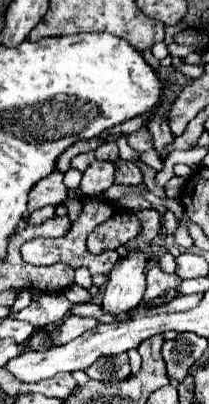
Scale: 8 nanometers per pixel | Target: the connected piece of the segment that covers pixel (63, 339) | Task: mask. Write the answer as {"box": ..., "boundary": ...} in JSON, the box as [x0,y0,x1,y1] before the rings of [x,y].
{"box":[50,314,100,346],"boundary":[[[70,314],[70,316],[66,316],[64,324],[62,324],[56,332],[52,332],[50,344],[52,344],[52,346],[68,344],[70,340],[82,336],[84,332],[92,330],[92,328],[98,326],[98,324],[100,324],[100,322],[94,320],[94,318],[84,318],[84,316],[72,316],[72,314]]]}

